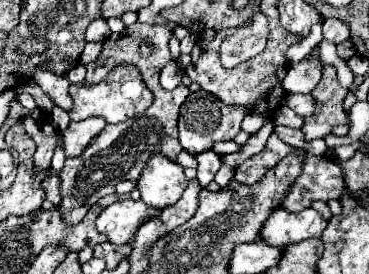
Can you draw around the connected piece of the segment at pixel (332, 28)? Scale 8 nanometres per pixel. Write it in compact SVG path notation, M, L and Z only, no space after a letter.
M324 19L324 39L330 43L342 43L350 37L350 29L340 19Z

